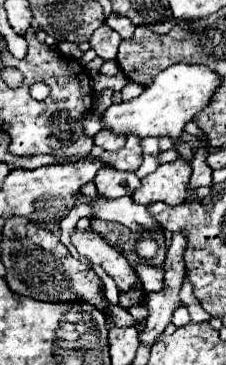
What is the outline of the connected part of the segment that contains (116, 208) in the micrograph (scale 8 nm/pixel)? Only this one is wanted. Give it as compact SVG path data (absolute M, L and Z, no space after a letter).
M83 193L75 195L75 205L79 203L89 203L89 207L93 209L93 217L103 219L103 221L117 221L125 227L129 227L131 231L149 231L155 229L157 221L149 215L145 205L135 203L131 197L119 197L115 201L107 201L107 197L95 197L89 199Z

